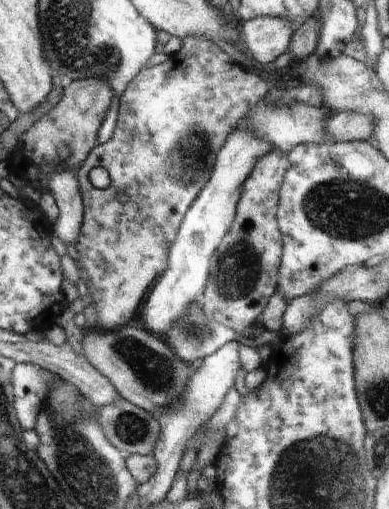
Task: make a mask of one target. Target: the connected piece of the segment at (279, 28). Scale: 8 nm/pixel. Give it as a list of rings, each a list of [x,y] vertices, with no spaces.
[[[258,16],[242,21],[241,48],[258,63],[274,63],[289,50],[295,28],[283,17]]]

